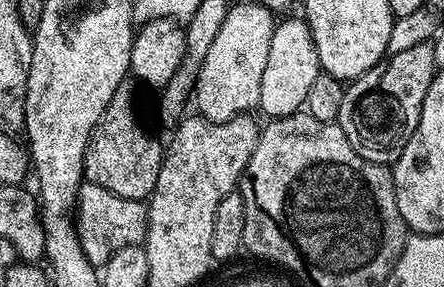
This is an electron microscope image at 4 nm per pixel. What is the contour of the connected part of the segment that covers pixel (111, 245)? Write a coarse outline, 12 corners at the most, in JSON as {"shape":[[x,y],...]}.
{"shape":[[84,181],[74,224],[91,265],[144,240],[144,201]]}

